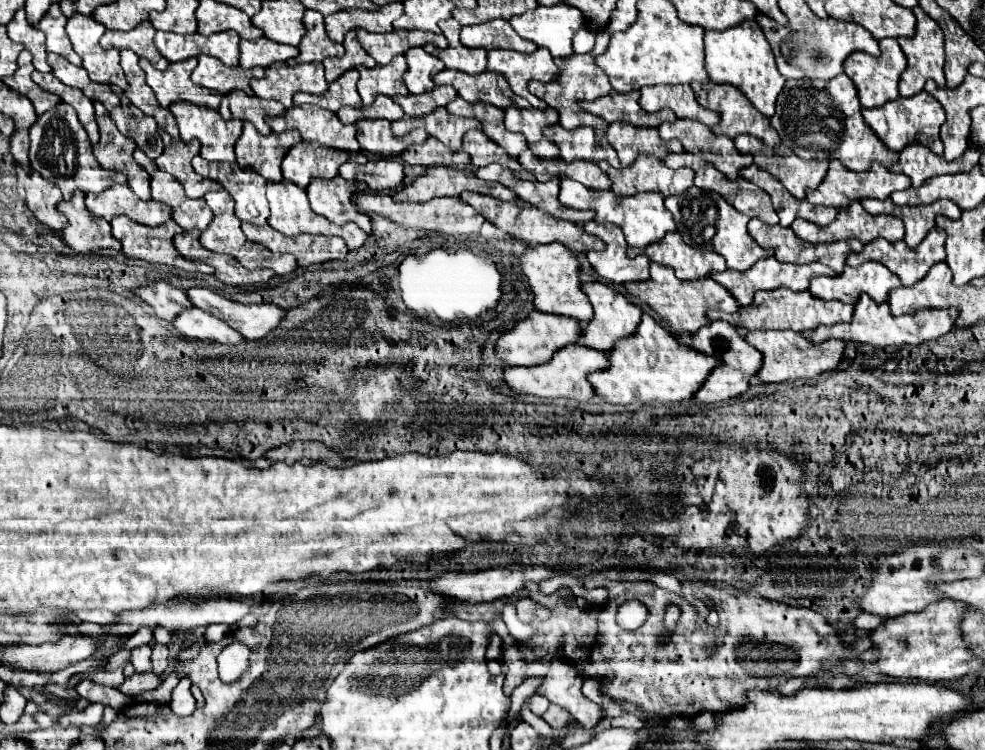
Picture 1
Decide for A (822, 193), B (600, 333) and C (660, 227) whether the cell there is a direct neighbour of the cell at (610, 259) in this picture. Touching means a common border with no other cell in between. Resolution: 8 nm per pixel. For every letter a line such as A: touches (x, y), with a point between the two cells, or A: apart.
A: apart
B: touches (606, 281)
C: touches (619, 227)

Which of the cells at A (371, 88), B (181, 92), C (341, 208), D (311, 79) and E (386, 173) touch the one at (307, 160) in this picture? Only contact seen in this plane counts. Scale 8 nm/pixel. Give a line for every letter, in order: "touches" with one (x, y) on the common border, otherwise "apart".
A: apart
B: apart
C: touches (322, 180)
D: apart
E: touches (341, 164)

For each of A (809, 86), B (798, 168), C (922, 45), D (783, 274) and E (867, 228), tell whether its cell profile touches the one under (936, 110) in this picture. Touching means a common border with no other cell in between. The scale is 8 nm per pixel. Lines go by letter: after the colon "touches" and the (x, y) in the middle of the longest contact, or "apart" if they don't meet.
A: touches (875, 133)
B: apart
C: touches (910, 95)
D: apart
E: apart

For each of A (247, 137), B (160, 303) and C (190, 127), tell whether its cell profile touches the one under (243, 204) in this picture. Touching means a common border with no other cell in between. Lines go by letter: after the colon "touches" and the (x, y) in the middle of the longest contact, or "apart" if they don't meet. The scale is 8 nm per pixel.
A: touches (252, 170)
B: apart
C: touches (224, 161)

